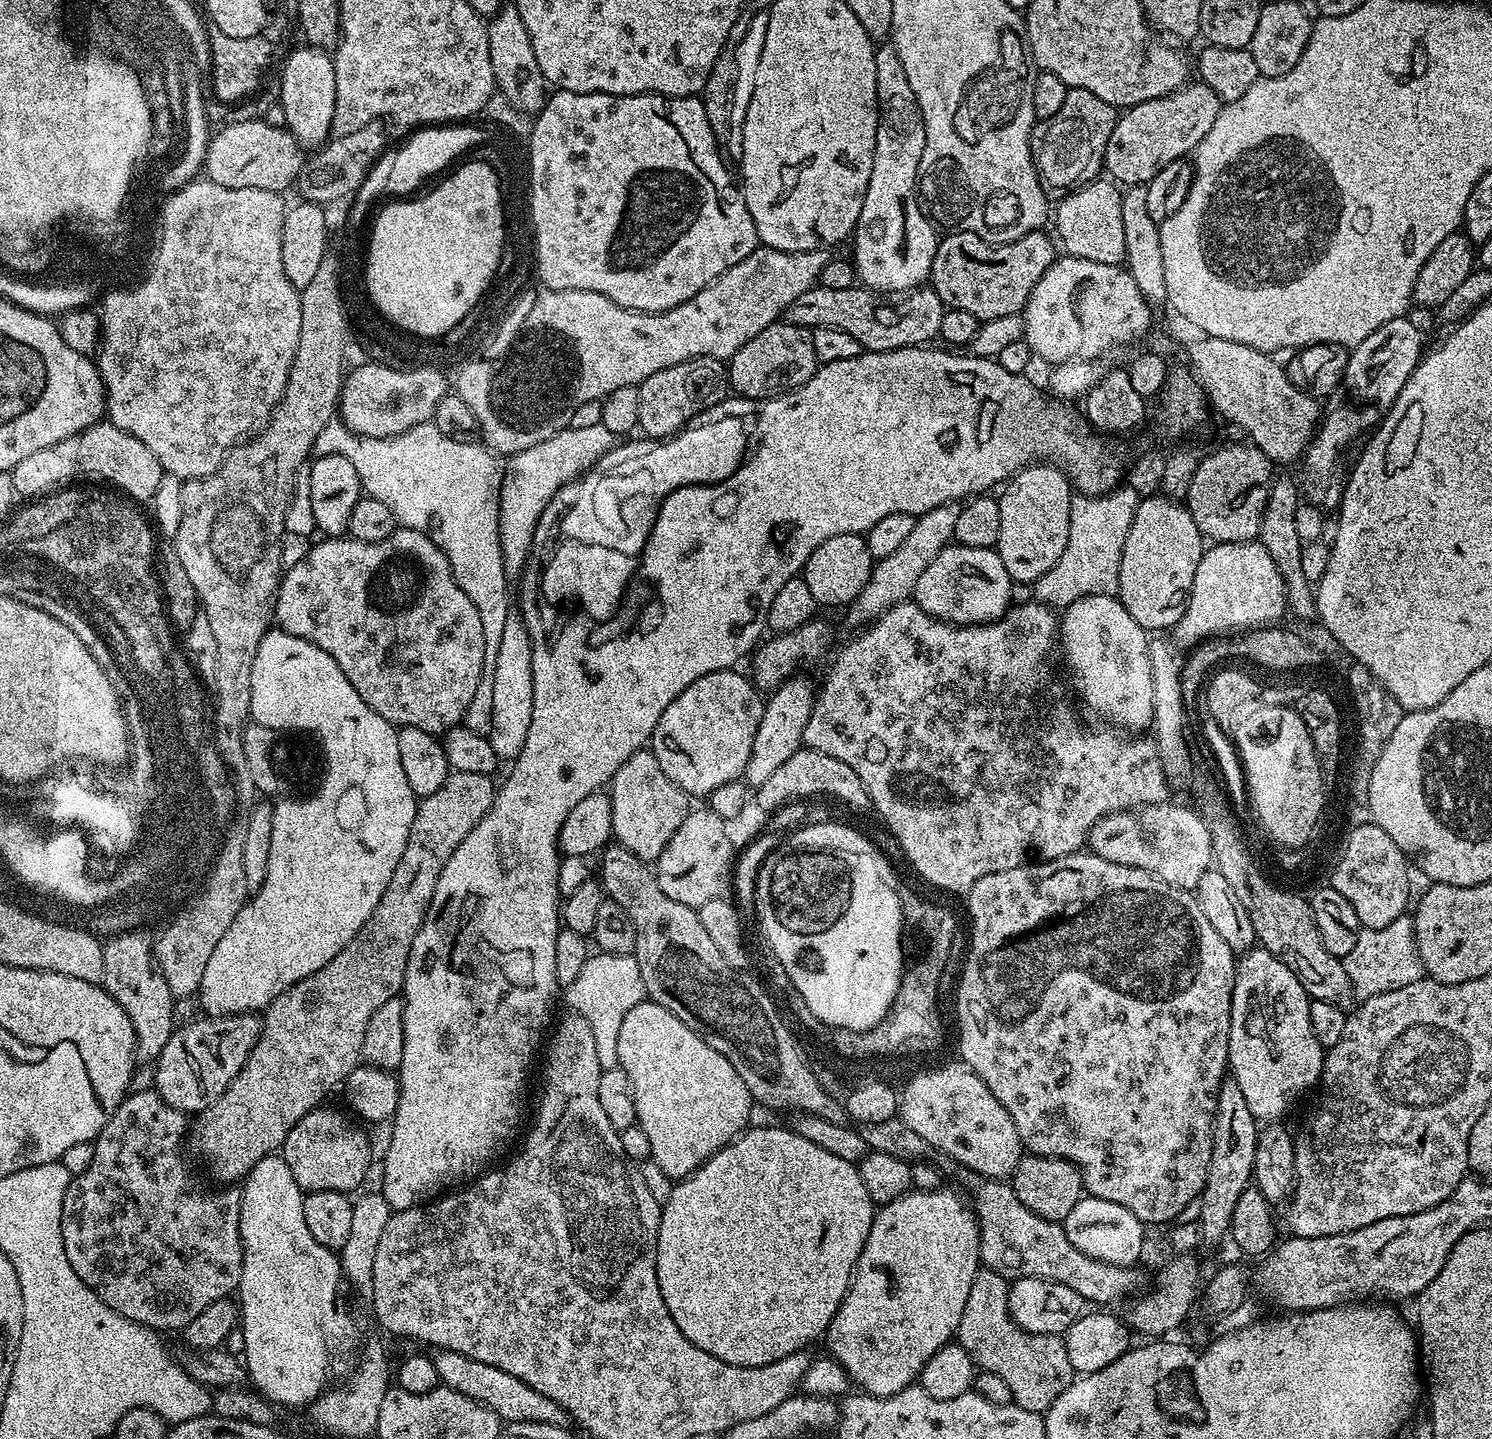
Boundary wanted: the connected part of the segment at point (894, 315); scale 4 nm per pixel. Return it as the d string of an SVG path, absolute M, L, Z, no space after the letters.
M819 286L794 298L784 311L783 319L803 328L846 330L858 338L866 352L889 352L899 348L915 348L935 341L940 334L944 303L930 286L911 288L908 292L885 294L871 288L853 286L846 290L830 290Z

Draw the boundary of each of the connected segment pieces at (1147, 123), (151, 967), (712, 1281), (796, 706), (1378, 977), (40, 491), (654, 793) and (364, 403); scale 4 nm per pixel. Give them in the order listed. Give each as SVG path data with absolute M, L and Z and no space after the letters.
M1189 82L1162 98L1150 98L1150 102L1121 111L1114 134L1110 134L1110 142L1106 142L1103 171L1120 186L1147 185L1154 174L1166 170L1170 162L1191 157L1195 153L1202 138L1210 134L1210 126L1214 126L1214 118L1218 118L1221 107L1218 94L1210 90L1210 86L1202 82Z
M144 930L126 931L114 935L104 944L102 986L126 1010L136 1035L136 1055L141 1061L155 1062L162 1048L177 1027L176 1000L166 978L162 978L153 955L154 940Z
M749 1127L722 1150L714 1153L699 1170L673 1183L669 1200L662 1204L656 1247L656 1269L662 1302L666 1302L670 1318L678 1322L678 1330L682 1330L682 1334L686 1334L694 1346L706 1350L706 1354L714 1354L714 1358L722 1358L722 1362L727 1364L766 1366L770 1362L778 1362L778 1358L805 1351L809 1347L807 1344L814 1343L819 1336L821 1339L827 1333L834 1314L839 1310L848 1286L852 1283L852 1273L856 1271L862 1246L870 1234L873 1215L874 1205L870 1194L866 1194L866 1186L857 1165L830 1154L830 1150L822 1150L822 1146L814 1146L810 1138L802 1138L791 1127Z
M793 674L765 699L762 722L758 734L754 736L754 750L750 750L750 762L746 766L743 779L749 789L755 790L774 774L804 743L806 722L810 722L812 707L816 701L814 684L801 674Z
M1405 914L1390 922L1390 926L1366 928L1360 931L1358 942L1354 942L1354 950L1350 950L1350 954L1342 957L1344 969L1357 997L1367 998L1386 994L1390 990L1402 990L1402 986L1410 986L1425 975L1412 922L1413 917Z
M97 422L70 438L62 438L62 442L54 442L54 446L46 446L46 450L29 454L10 473L12 490L17 497L46 497L61 486L83 481L80 479L85 476L88 480L105 480L105 485L119 490L133 502L151 501L165 474L158 458L154 458L154 453L145 444L110 422Z
M651 750L630 754L622 766L618 766L607 785L606 793L612 803L612 835L615 843L621 844L639 860L654 862L666 848L666 842L674 838L674 830L682 826L690 811L690 798L658 766Z
M363 362L356 369L349 371L344 377L344 384L340 387L340 403L338 418L348 427L349 432L365 436L366 438L390 438L402 434L419 424L431 421L438 402L449 391L450 384L444 381L439 367L421 366L410 370L394 370L390 366L382 366L375 362Z

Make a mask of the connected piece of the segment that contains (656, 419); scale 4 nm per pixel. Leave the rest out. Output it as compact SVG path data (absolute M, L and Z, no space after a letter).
M709 356L658 370L658 374L650 374L650 378L643 380L638 387L638 428L645 437L653 440L675 437L689 427L701 412L707 412L710 406L721 404L730 392L725 361Z

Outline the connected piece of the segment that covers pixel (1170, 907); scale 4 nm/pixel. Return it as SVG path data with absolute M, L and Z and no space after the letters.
M1088 850L1071 852L1062 858L1029 862L1022 866L1014 866L1014 870L998 870L998 874L986 874L986 878L978 878L974 886L966 893L968 912L972 915L972 949L968 952L968 961L964 964L964 973L960 976L960 985L956 988L956 1016L960 1019L960 1056L967 1067L971 1068L982 1082L1006 1106L1010 1118L1014 1118L1014 1126L1018 1130L1021 1145L1031 1155L1053 1156L1069 1160L1082 1174L1084 1191L1094 1198L1102 1198L1106 1202L1118 1202L1118 1206L1126 1206L1134 1218L1138 1218L1146 1226L1152 1224L1171 1225L1178 1214L1195 1198L1199 1197L1206 1182L1206 1170L1210 1166L1210 1150L1212 1149L1212 1125L1216 1122L1216 1099L1220 1090L1220 1083L1226 1078L1228 1066L1228 1039L1232 1025L1232 999L1234 998L1234 978L1238 963L1237 953L1226 946L1226 942L1210 926L1206 914L1202 914L1202 906L1198 906L1195 895L1189 889L1170 886L1162 882L1154 874L1134 866L1122 866L1118 862L1106 862L1106 858L1093 854Z

